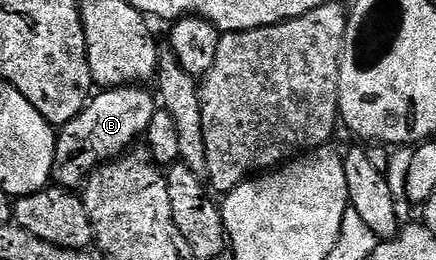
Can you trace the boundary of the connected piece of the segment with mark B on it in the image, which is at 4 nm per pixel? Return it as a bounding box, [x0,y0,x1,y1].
[51,85,157,191]

